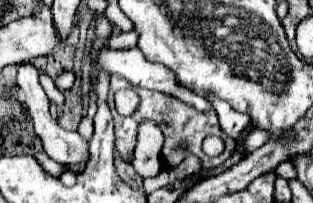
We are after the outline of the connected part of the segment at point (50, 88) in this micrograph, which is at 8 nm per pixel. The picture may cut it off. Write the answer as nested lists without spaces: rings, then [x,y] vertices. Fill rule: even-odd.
[[[44,71],[40,72],[39,81],[50,101],[55,102],[59,106],[62,106],[65,103],[64,93],[57,89],[55,82]]]

